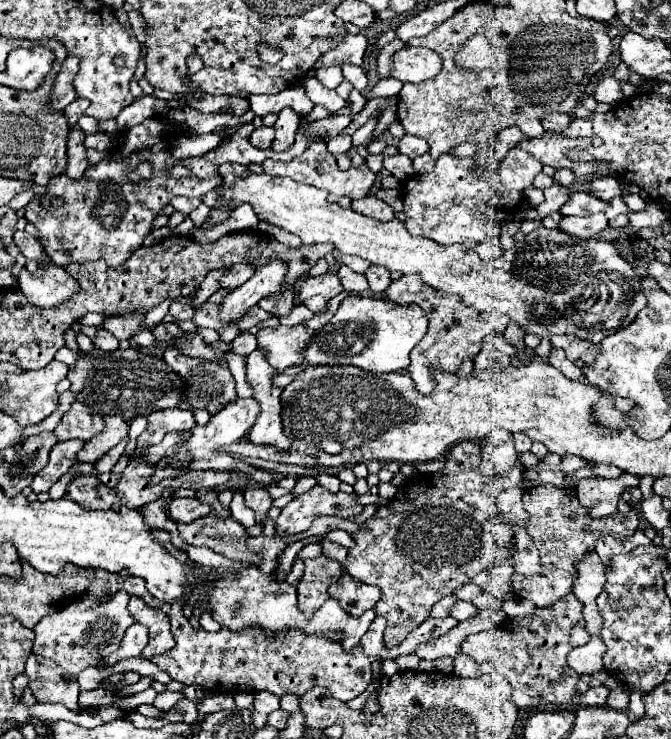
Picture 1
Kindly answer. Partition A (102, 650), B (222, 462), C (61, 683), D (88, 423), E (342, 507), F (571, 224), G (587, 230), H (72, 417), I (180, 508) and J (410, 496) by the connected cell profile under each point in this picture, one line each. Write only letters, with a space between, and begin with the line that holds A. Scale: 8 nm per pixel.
A
B
C
D H
E
F G
I
J

